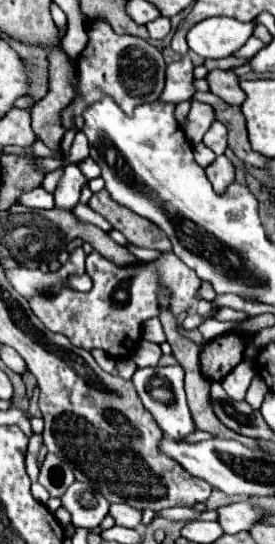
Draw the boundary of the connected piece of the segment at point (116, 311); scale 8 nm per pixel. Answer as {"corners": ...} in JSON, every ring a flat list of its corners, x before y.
{"corners":[[90,253,86,259,86,273,92,279,92,289,88,293,60,289,54,295,32,297,28,303,32,313,52,333,66,335,74,347,86,351,102,349,114,359,130,355,140,341,142,323,158,315,158,299,154,297,158,289,171,292,171,311,176,317,198,301,194,295,200,289,200,279,192,269,186,269,174,253,162,253,160,261,130,267,114,267,110,261,102,259,100,253]]}

